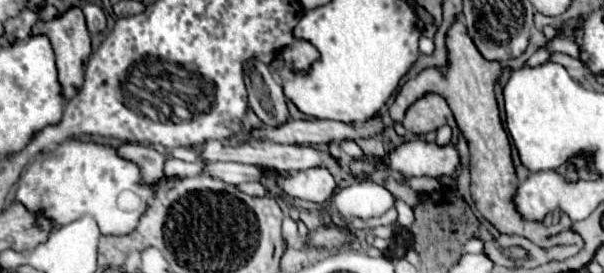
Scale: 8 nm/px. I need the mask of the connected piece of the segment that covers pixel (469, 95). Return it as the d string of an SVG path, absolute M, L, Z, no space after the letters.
M454 18L452 26L446 32L446 50L448 50L448 62L440 68L424 68L416 78L406 80L406 84L400 88L394 104L390 106L388 114L394 122L400 122L408 110L410 104L414 104L424 94L436 92L442 98L446 98L448 106L454 112L454 118L458 120L458 128L464 134L468 148L470 148L470 190L472 200L478 208L478 212L490 220L490 224L504 234L518 234L526 236L534 244L542 246L544 240L548 240L554 230L544 228L540 222L528 222L524 220L512 202L512 196L516 192L516 172L512 166L510 156L510 142L502 128L500 110L494 98L494 80L502 74L500 62L488 62L482 58L482 54L476 50L474 42L466 34L466 26L462 18Z

